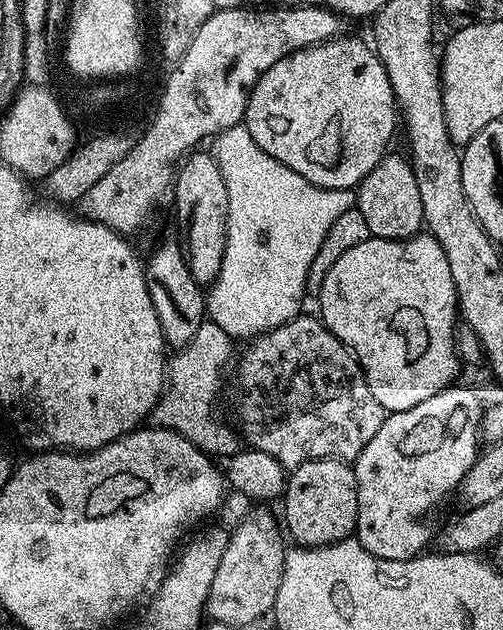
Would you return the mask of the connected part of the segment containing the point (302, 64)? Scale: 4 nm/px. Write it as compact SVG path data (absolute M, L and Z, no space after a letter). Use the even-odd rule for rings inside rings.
M342 34L333 40L323 40L320 44L313 44L307 48L296 50L292 54L280 58L280 62L268 66L268 70L264 70L264 74L258 77L256 86L250 92L250 97L246 103L244 127L248 130L248 134L252 134L256 146L260 146L260 150L272 154L272 158L284 162L284 166L288 166L292 170L296 170L296 174L308 178L308 182L312 182L321 188L357 189L363 178L381 162L383 156L387 155L389 148L386 147L389 146L390 139L394 136L394 120L396 124L396 105L392 82L388 82L388 74L384 70L377 52L367 41L365 44L364 41L357 40L354 36Z

